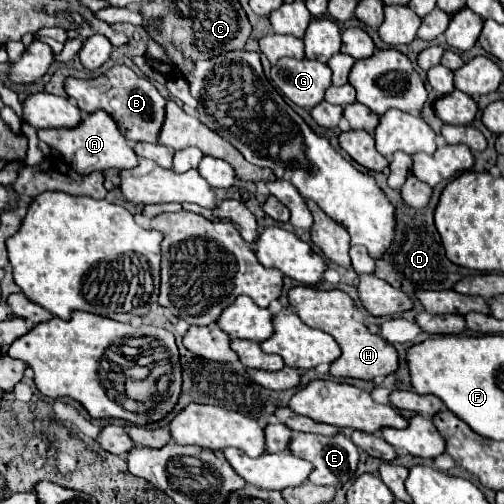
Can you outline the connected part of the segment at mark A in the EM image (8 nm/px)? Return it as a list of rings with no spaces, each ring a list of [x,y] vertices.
[[[104,111],[84,115],[80,127],[74,129],[38,129],[38,139],[56,147],[64,155],[66,163],[82,175],[106,169],[122,171],[138,165],[138,155],[134,153],[132,145],[122,137],[114,119],[110,115],[104,115]]]

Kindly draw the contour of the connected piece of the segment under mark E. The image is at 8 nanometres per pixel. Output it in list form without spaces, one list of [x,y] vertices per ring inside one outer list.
[[[294,433],[294,443],[290,451],[314,465],[310,483],[314,485],[342,485],[352,479],[358,467],[358,447],[346,435],[314,435],[314,433]]]

